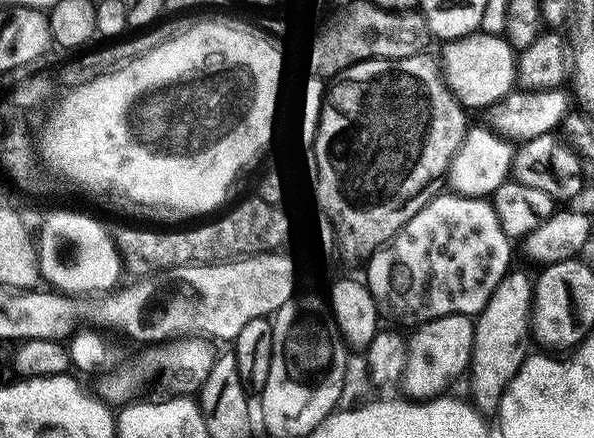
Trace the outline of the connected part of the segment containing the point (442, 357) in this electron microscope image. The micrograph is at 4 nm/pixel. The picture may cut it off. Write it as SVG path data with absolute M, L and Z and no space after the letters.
M444 316L418 324L408 333L405 346L403 386L419 394L436 394L452 380L466 375L473 348L474 321L467 316Z

